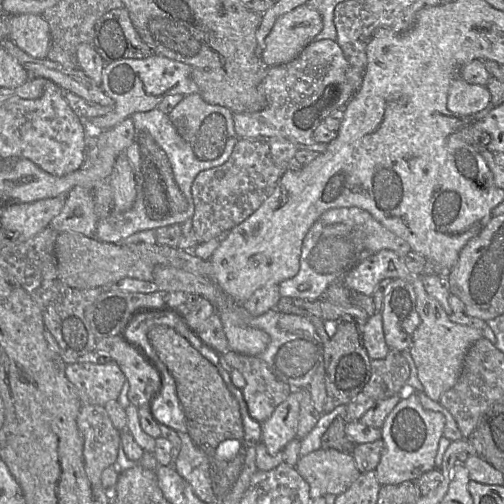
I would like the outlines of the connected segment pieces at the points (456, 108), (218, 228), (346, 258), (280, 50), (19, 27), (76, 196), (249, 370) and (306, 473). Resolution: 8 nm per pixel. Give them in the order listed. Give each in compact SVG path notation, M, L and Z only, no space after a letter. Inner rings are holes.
M457 77L450 85L447 107L455 114L469 116L485 109L490 100L491 94L486 86L470 84Z
M281 137L242 138L224 164L201 171L191 186L195 205L192 231L198 243L223 237L253 214L273 193L297 151L294 143Z
M317 221L304 238L299 272L293 278L279 284L280 296L308 301L319 300L324 297L329 285L341 283L349 272L372 254L374 253L365 247L364 233L360 228L344 223L324 225ZM304 282L309 284L309 289L300 291L299 285Z
M307 3L282 15L266 38L261 59L267 67L295 59L323 29L321 14Z
M38 14L12 15L9 39L34 58L47 58L51 46L49 25Z
M77 186L67 194L61 212L51 220L49 226L58 233L73 232L94 237L98 220L93 191Z
M228 351L223 356L232 369L243 375L246 382L242 394L248 413L262 424L288 398L293 389L279 380L258 356L233 351Z
M322 448L301 456L295 468L308 482L312 500L327 494L340 495L360 475L353 456L335 449Z

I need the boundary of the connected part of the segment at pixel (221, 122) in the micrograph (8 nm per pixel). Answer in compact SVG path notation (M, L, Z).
M200 93L184 96L183 100L167 114L178 134L193 147L195 156L200 160L213 160L223 154L223 136L226 123L233 120L233 112L227 107L209 104Z

